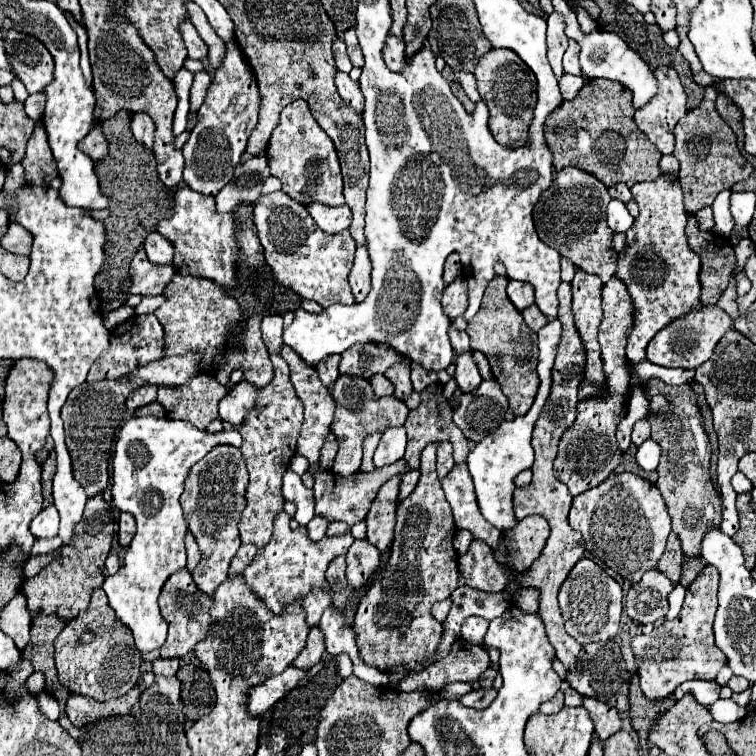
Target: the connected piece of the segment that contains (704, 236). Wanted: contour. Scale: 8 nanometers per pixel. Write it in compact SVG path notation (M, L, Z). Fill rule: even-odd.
M693 214L687 216L687 242L689 248L701 258L701 302L717 304L735 268L733 246L727 238L715 232L701 232Z

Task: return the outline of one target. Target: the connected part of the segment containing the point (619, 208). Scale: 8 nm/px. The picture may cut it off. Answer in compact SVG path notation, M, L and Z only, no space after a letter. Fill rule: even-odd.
M613 198L607 206L607 224L615 232L627 232L627 228L631 228L631 224L633 224L633 216L629 214L629 210L625 208L623 202Z

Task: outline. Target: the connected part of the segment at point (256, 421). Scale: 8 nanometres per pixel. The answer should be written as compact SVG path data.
M271 354L269 358L275 370L273 380L259 390L255 398L255 408L243 418L239 426L239 434L243 436L243 444L239 446L239 450L245 458L249 472L249 484L245 492L247 506L239 520L239 536L243 544L255 544L257 548L263 548L263 544L267 544L267 540L271 538L271 524L275 512L283 510L285 498L281 494L281 478L289 468L291 458L295 456L297 436L303 424L303 404L291 384L287 362L283 362L279 354Z

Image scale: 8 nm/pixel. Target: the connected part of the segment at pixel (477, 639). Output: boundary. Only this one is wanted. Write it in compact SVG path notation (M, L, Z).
M471 616L463 622L463 628L461 628L461 638L469 644L481 644L483 642L483 636L487 632L487 622L485 620L479 620L477 616Z

